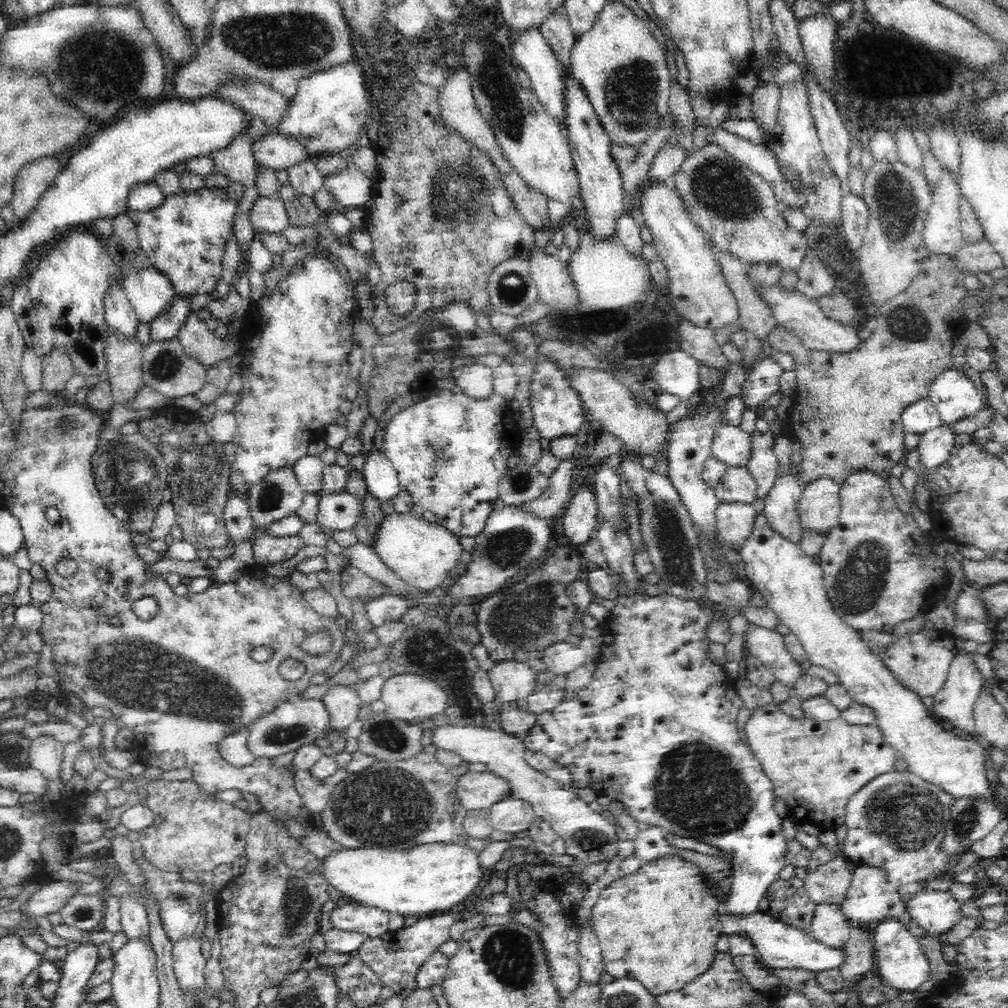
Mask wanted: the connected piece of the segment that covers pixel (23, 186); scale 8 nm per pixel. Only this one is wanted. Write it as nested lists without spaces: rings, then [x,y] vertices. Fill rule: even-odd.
[[[48,156],[26,164],[16,176],[14,194],[10,206],[16,218],[26,218],[36,206],[43,192],[53,183],[54,177],[65,163],[63,157]]]

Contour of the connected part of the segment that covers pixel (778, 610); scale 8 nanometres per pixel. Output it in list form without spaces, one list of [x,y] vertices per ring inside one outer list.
[[[758,514],[754,531],[747,546],[741,551],[740,558],[743,573],[748,576],[756,590],[761,592],[763,598],[766,599],[766,605],[777,615],[777,619],[786,624],[790,628],[790,632],[800,640],[806,653],[806,660],[812,665],[824,666],[834,672],[838,676],[840,684],[847,689],[852,700],[865,704],[876,712],[877,727],[883,732],[887,744],[906,759],[908,771],[930,784],[944,789],[958,799],[961,796],[977,796],[984,797],[984,799],[994,797],[993,789],[990,788],[985,773],[989,765],[987,745],[980,739],[963,738],[945,727],[930,714],[930,709],[924,705],[917,694],[894,680],[876,653],[873,653],[868,646],[861,642],[858,631],[849,627],[844,619],[840,619],[840,616],[836,615],[823,583],[823,570],[819,563],[813,561],[812,555],[804,554],[799,547],[778,536],[766,523],[764,514]]]

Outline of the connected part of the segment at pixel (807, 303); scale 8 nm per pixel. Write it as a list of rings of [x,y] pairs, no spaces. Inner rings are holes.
[[[779,283],[774,288],[764,288],[760,296],[774,311],[778,326],[787,328],[810,350],[832,352],[834,354],[850,354],[850,352],[854,352],[862,346],[863,341],[860,340],[860,336],[858,336],[859,330],[855,326],[844,326],[830,320],[817,305],[816,300],[810,300],[795,289],[786,291]]]

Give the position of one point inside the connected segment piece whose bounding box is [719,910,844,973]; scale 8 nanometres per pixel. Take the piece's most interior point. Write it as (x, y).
(778, 945)

